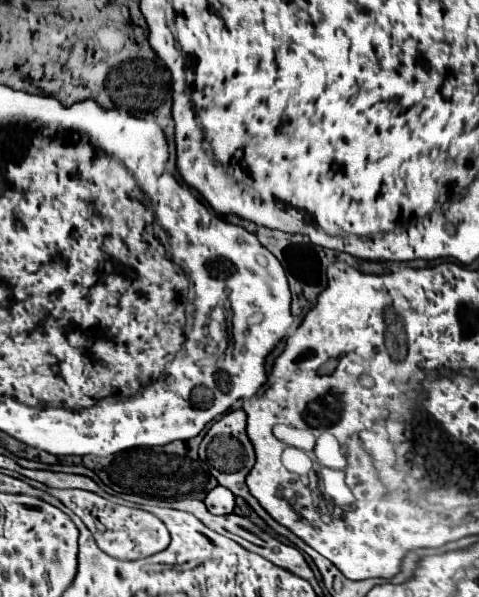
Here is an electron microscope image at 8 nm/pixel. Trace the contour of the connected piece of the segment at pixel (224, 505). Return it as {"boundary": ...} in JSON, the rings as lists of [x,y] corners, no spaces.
{"boundary":[[[217,486],[213,488],[207,498],[205,498],[205,506],[209,512],[221,516],[221,514],[231,514],[235,508],[235,496],[233,492],[229,492],[225,486]]]}

